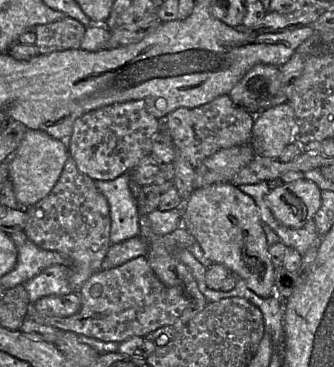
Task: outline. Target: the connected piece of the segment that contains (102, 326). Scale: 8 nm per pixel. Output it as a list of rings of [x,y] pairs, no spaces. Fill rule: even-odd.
[[[143,256],[133,258],[120,266],[95,272],[83,284],[78,294],[81,299],[81,309],[74,315],[68,317],[46,315],[36,311],[33,305],[29,303],[27,317],[37,323],[71,331],[77,335],[96,338],[104,342],[120,343],[133,336],[144,337],[163,326],[173,326],[190,303],[190,297],[181,287],[168,287],[159,280]]]

